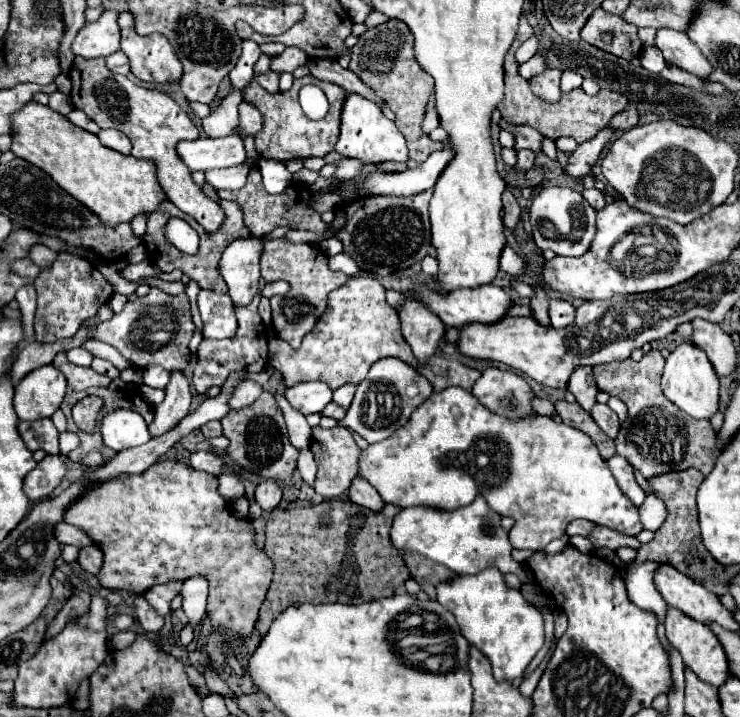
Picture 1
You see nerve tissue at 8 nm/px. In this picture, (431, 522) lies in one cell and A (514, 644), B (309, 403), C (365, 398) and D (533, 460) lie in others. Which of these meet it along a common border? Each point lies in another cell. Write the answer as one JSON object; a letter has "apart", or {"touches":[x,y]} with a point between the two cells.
{"A":{"touches":[481,571]},"B":"apart","C":"apart","D":{"touches":[440,508]}}

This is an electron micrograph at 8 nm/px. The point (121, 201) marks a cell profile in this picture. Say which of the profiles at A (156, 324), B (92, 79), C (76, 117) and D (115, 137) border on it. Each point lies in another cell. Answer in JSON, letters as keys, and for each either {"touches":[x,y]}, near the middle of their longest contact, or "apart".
{"A":"apart","B":{"touches":[156,171]},"C":{"touches":[80,126]},"D":{"touches":[110,148]}}

